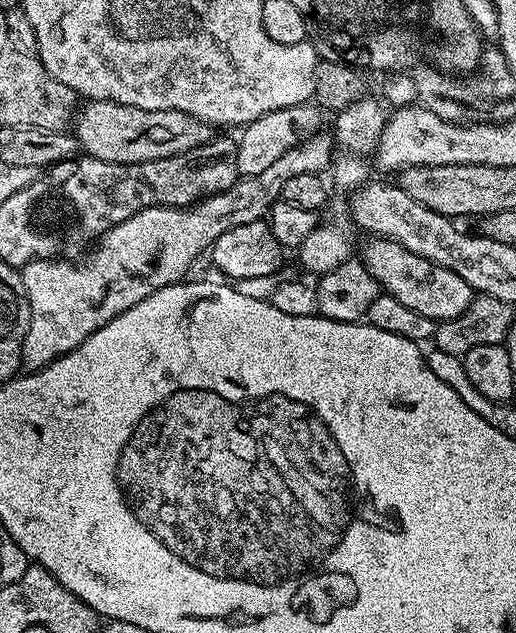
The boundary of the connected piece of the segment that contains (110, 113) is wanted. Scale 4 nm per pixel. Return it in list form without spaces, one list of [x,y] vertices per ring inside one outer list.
[[[86,100],[75,113],[75,136],[82,154],[107,163],[134,165],[140,161],[167,159],[195,147],[203,147],[215,136],[214,126],[183,111],[147,111],[114,101]]]

